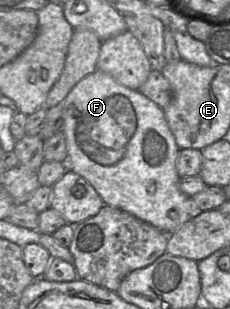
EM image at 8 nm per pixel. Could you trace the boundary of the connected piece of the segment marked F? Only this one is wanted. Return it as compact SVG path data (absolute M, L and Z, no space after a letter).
M97 69L92 74L89 74L88 76L80 80L71 89L71 91L62 101L62 111L63 126L60 131L64 133L66 138L66 147L68 152L67 159L71 161L72 171L86 179L100 195L106 205L125 211L135 216L136 218L151 224L159 230L168 233L176 232L187 221L189 221L193 217L198 216L198 214L201 212L201 210L193 201L192 197L183 194L179 190L178 184L180 177L176 170L176 158L180 149L177 146L174 136L169 129L163 109L160 108L156 103L141 94L138 90L132 90L119 84L112 76Z

